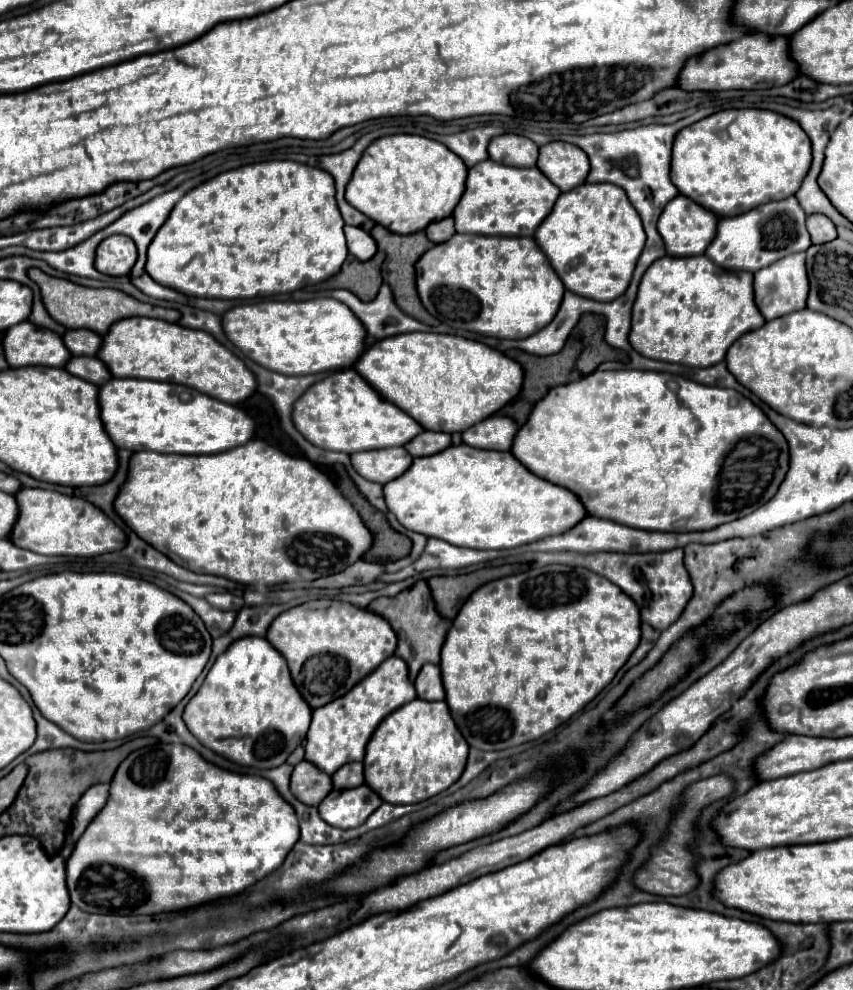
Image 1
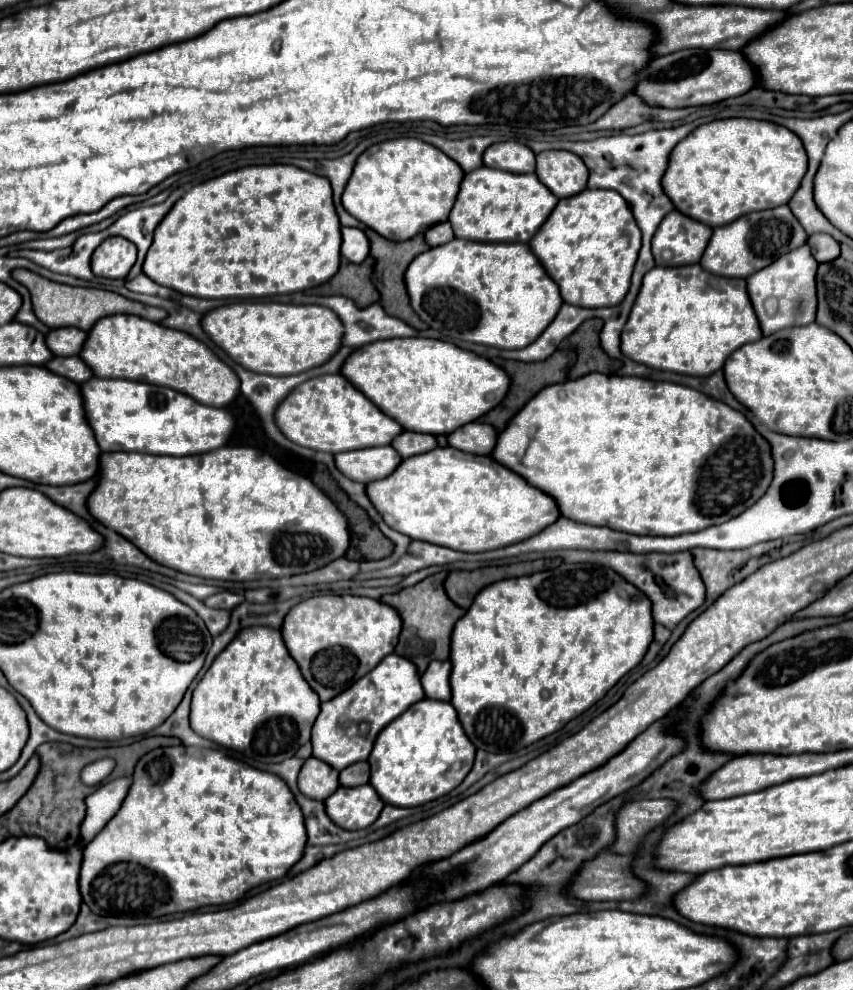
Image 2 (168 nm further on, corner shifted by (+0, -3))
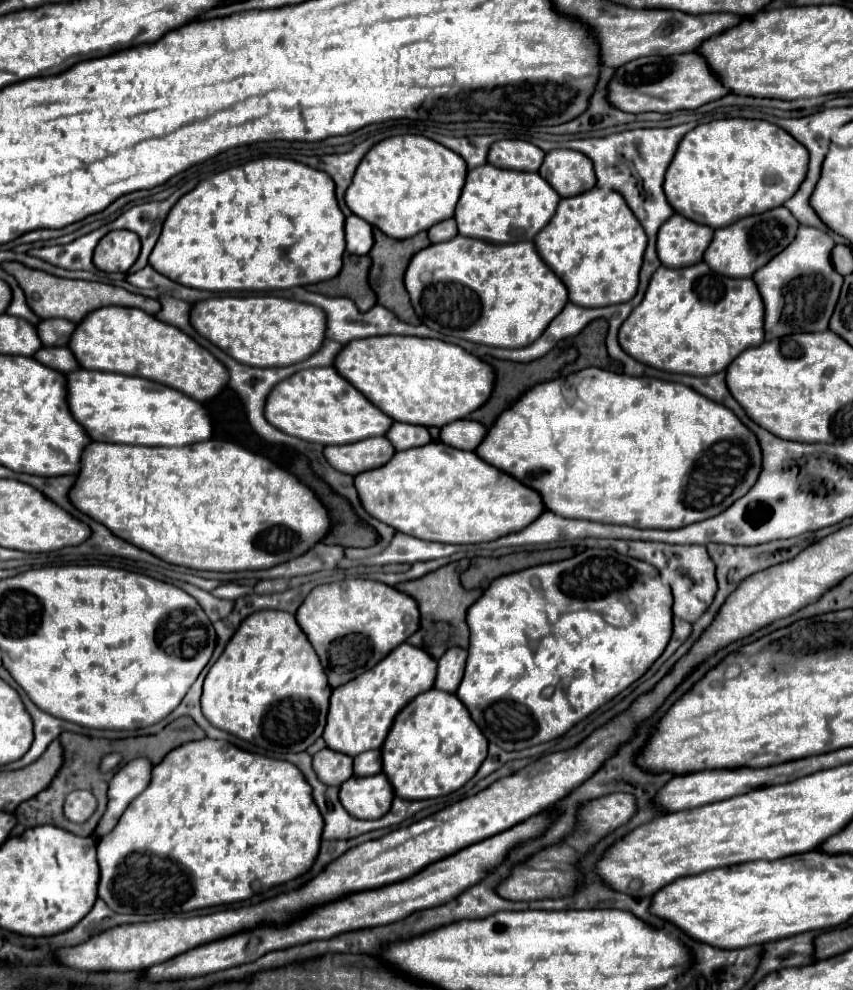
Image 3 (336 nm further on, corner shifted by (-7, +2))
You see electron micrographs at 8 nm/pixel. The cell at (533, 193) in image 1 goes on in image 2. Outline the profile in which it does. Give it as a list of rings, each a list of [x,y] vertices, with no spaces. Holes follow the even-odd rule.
[[[480,166],[464,176],[448,220],[456,238],[476,242],[530,242],[554,210],[556,202],[558,198],[536,178],[536,174],[512,174]]]

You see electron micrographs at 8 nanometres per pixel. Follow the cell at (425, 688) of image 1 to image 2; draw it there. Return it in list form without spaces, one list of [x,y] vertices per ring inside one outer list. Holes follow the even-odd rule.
[[[434,660],[428,664],[428,670],[422,674],[422,686],[424,686],[424,694],[426,698],[434,698],[434,700],[450,700],[450,684],[448,684],[448,676],[450,676],[450,662],[444,660]]]

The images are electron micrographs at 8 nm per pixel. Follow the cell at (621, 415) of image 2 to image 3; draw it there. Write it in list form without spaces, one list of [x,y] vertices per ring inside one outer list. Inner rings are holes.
[[[589,367],[583,371],[571,373],[569,377],[559,377],[559,379],[545,381],[531,387],[513,407],[505,409],[495,419],[493,427],[487,431],[487,437],[483,439],[483,443],[479,443],[479,449],[475,453],[479,459],[493,465],[495,469],[505,471],[517,481],[523,481],[523,485],[527,485],[529,489],[539,491],[539,495],[543,497],[543,503],[553,513],[559,513],[569,519],[587,519],[597,523],[631,525],[631,527],[643,527],[643,529],[681,529],[685,525],[703,521],[707,517],[715,517],[717,513],[731,507],[739,497],[743,497],[755,485],[761,473],[761,449],[759,449],[757,437],[725,405],[709,401],[707,397],[699,395],[697,391],[681,383],[669,383],[669,381],[661,381],[653,377],[617,375],[597,367]]]

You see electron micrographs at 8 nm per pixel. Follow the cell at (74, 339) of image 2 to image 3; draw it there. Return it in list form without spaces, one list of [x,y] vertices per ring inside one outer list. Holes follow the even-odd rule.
[[[43,319],[37,329],[39,339],[45,347],[65,347],[69,343],[71,333],[75,331],[75,323],[67,319]]]

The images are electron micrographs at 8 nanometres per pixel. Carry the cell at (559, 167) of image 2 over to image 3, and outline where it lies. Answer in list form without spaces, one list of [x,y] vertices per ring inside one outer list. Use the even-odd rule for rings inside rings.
[[[571,149],[549,151],[539,175],[561,197],[573,197],[595,187],[595,171],[589,157]]]

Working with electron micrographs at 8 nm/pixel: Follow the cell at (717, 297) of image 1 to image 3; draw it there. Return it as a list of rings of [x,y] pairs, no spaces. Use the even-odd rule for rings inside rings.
[[[703,261],[683,269],[659,267],[639,307],[619,329],[621,349],[643,365],[697,377],[725,371],[745,349],[763,343],[763,301],[751,279],[717,275]]]

